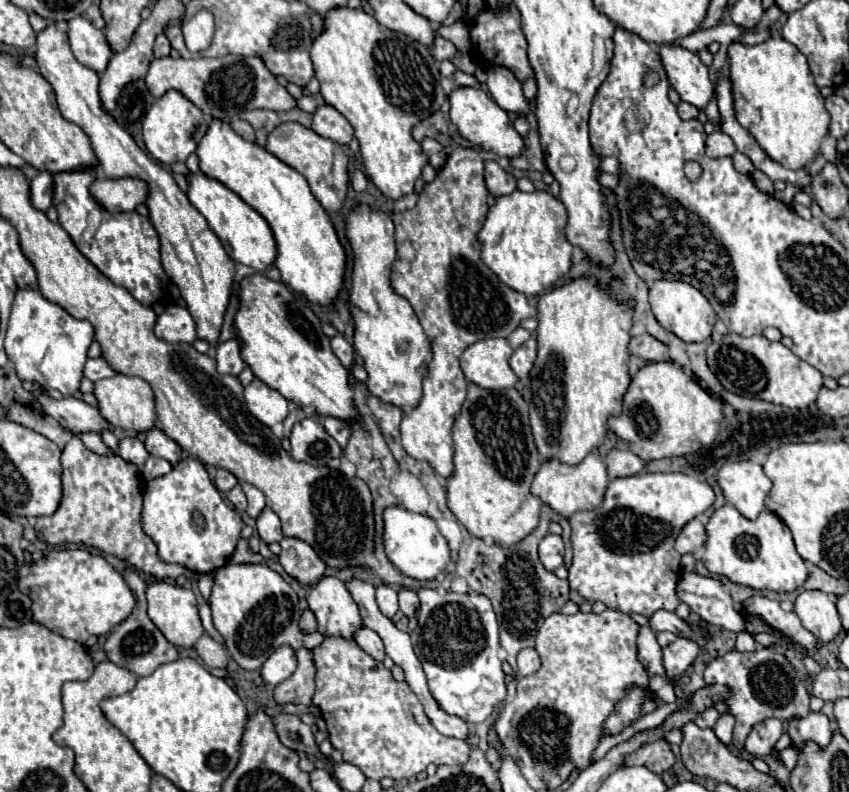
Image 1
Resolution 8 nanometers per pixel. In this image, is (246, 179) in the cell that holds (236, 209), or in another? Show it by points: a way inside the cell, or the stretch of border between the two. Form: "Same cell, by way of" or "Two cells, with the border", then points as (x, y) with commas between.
Two cells, with the border (200, 172), (213, 179), (217, 179), (217, 181), (221, 181), (225, 187), (231, 189), (247, 205), (255, 209), (269, 224), (277, 246)

